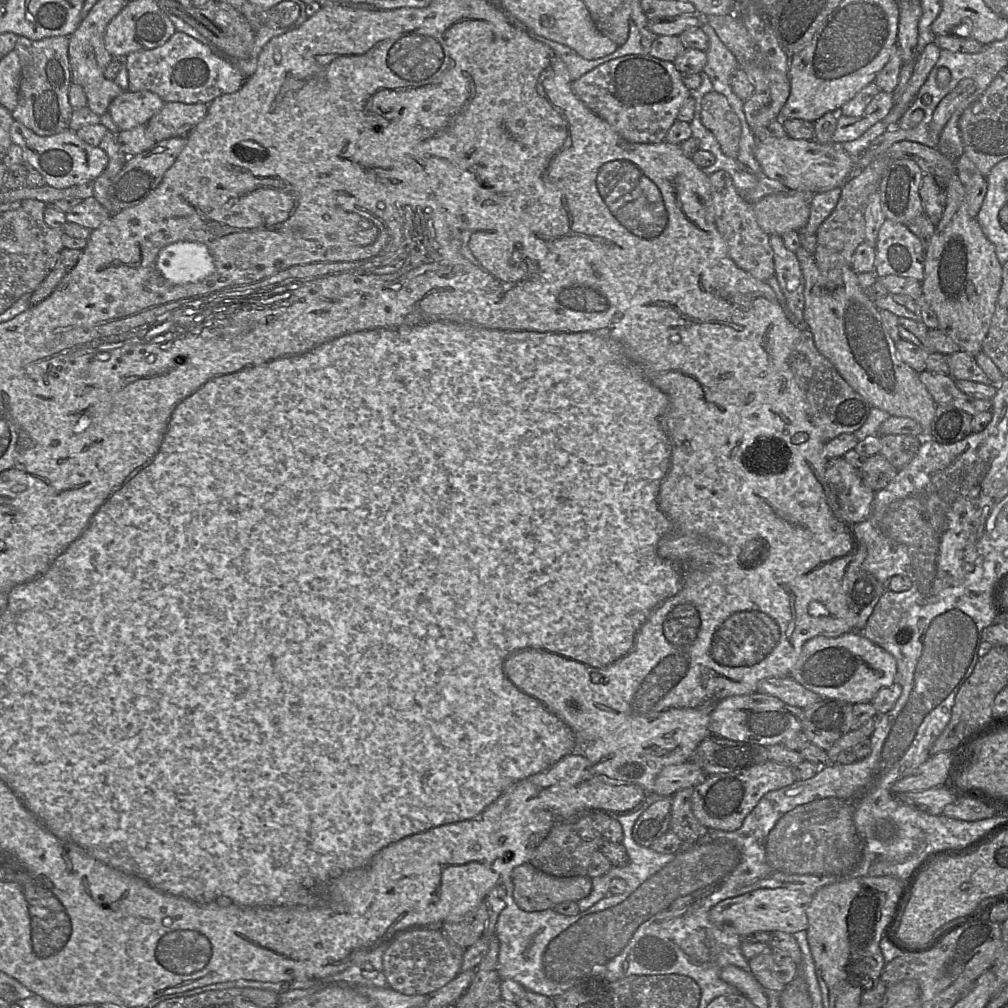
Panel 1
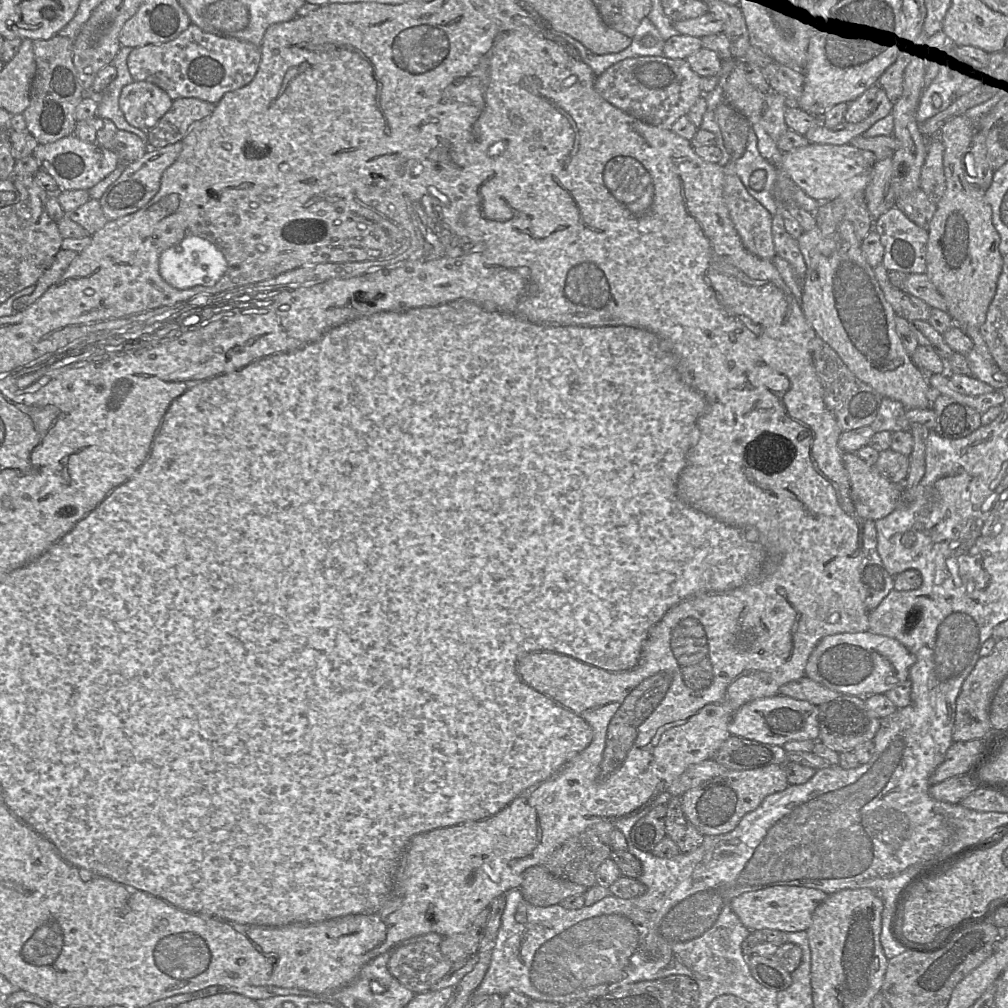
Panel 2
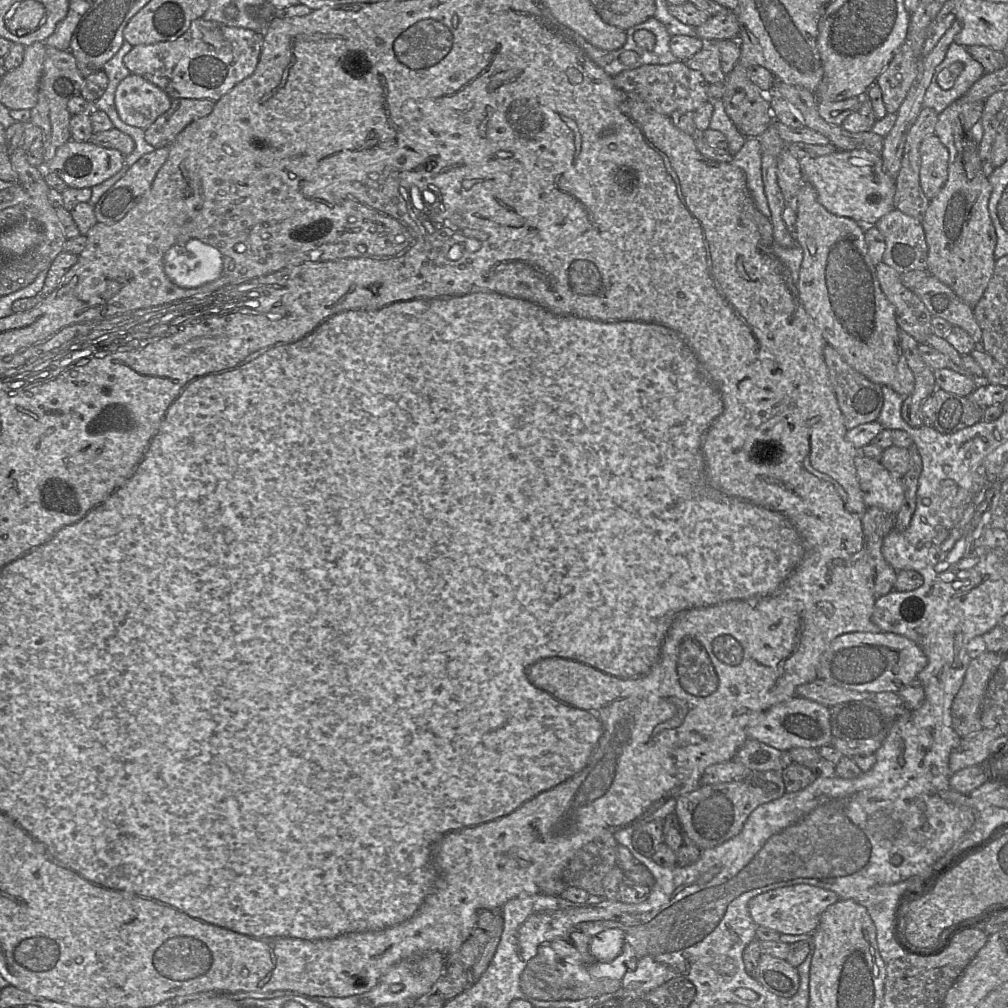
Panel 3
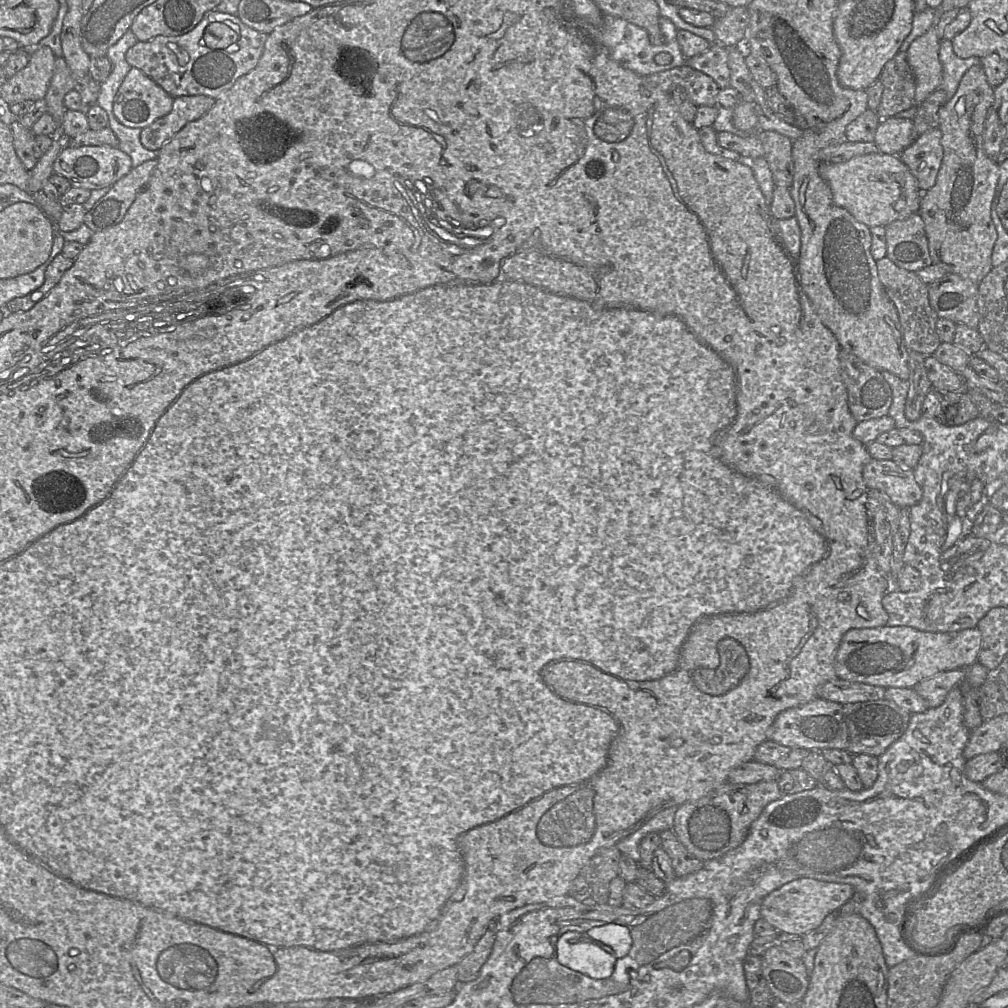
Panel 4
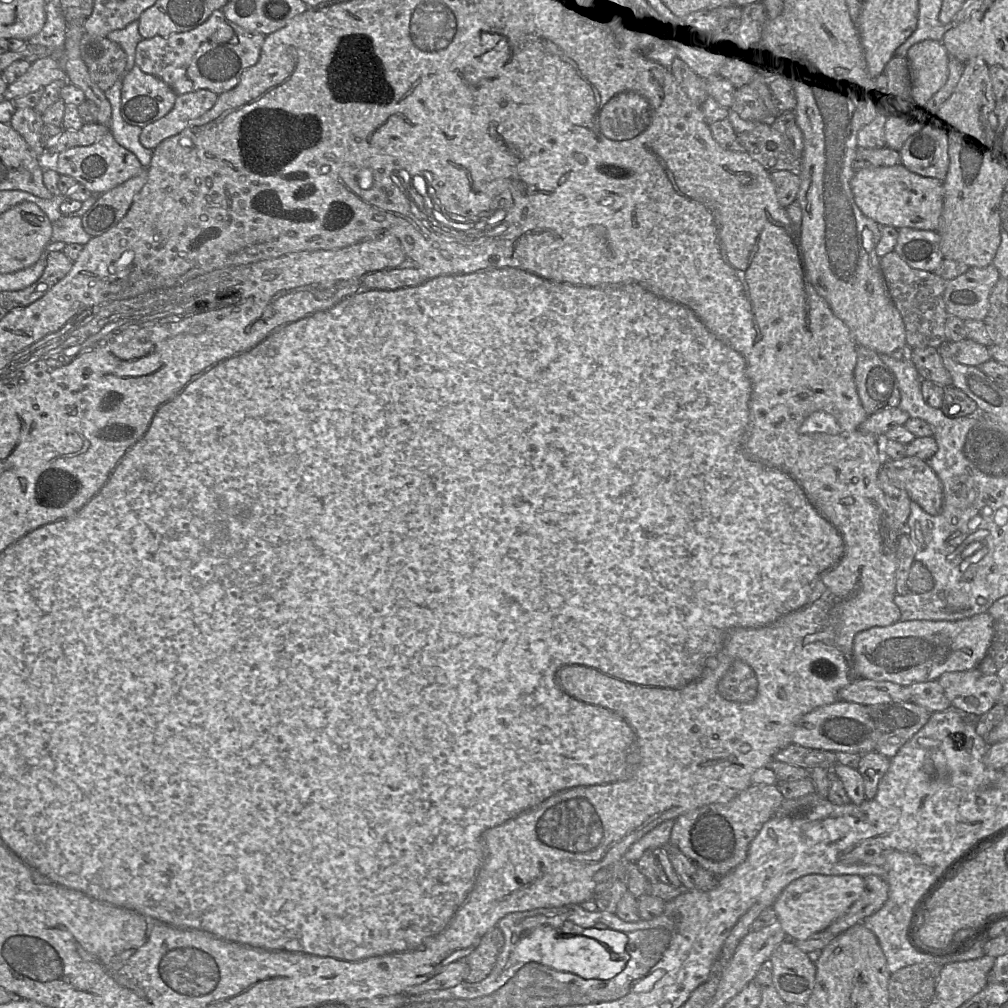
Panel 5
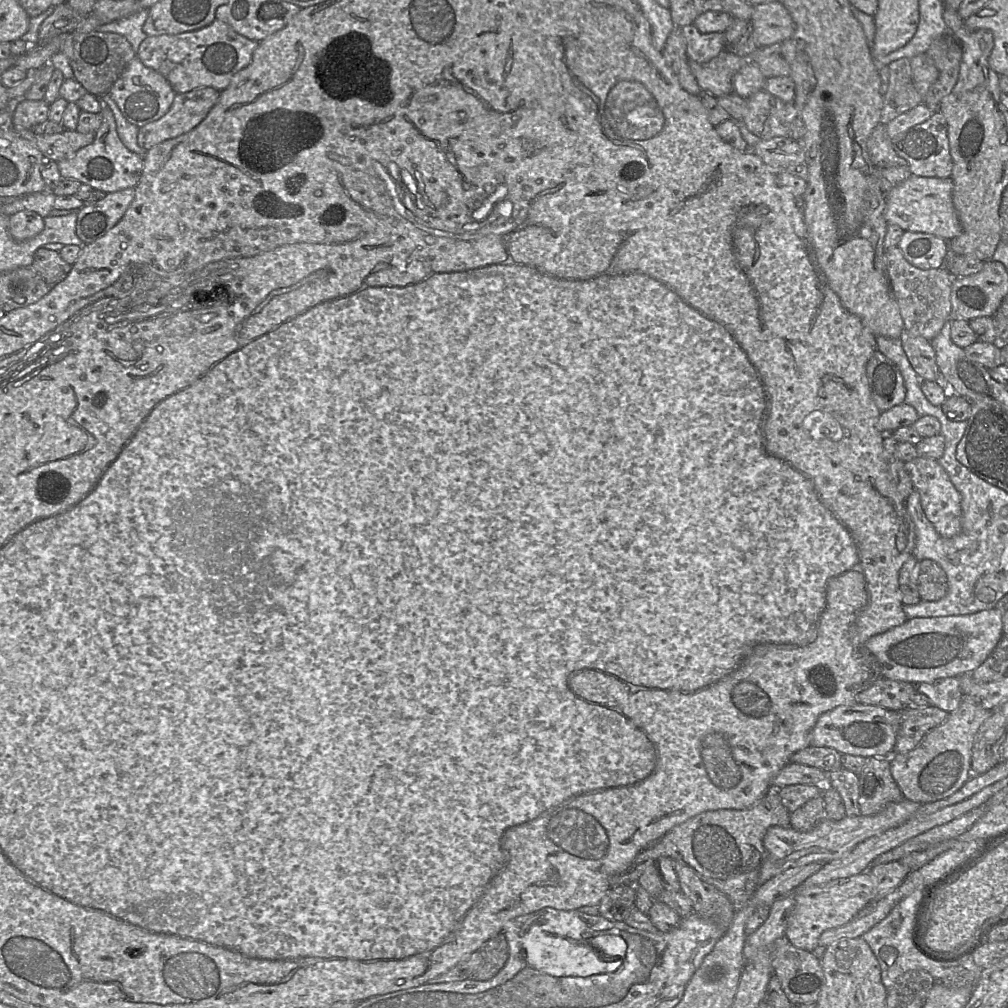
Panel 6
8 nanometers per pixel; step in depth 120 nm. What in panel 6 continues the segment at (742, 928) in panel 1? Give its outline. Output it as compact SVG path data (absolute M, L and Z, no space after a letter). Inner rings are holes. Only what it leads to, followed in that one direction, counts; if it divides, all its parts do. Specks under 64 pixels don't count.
M868 870L822 885L801 884L794 890L793 895L794 907L787 920L785 937L796 948L812 952L819 946L818 940L824 931L845 925L875 899L875 885Z

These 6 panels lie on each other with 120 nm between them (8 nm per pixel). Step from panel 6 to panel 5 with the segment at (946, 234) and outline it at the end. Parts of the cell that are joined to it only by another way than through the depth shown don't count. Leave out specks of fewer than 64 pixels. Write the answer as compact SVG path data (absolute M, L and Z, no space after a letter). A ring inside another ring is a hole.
M897 164L859 168L850 185L861 212L879 225L937 231L943 210L943 181L920 176Z

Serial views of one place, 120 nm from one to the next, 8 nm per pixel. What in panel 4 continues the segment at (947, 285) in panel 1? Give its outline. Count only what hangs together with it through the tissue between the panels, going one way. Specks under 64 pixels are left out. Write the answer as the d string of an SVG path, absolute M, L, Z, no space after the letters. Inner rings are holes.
M981 64L972 66L962 77L954 96L950 98L946 102L946 104L940 108L939 128L942 132L941 145L943 147L944 156L935 185L928 191L922 192L920 208L918 211L924 221L925 232L928 239L929 251L933 260L933 264L942 266L948 272L948 274L957 274L977 284L979 284L993 268L992 253L998 238L997 230L991 216L991 208L999 180L999 164L995 159L987 156L983 150L985 122L989 111L994 104L994 101L994 87L992 87L988 82L983 67L981 66Z

